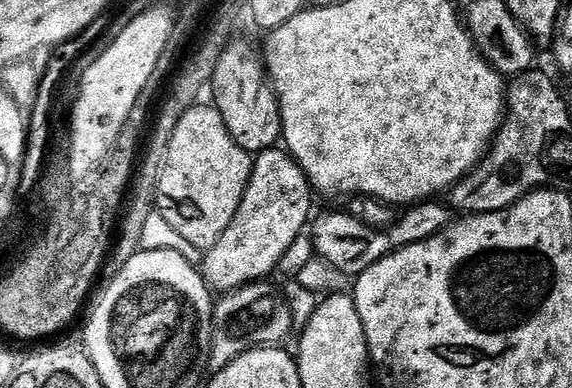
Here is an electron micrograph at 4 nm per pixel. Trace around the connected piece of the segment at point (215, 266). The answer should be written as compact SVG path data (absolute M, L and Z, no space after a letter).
M272 147L263 148L260 152L255 156L252 175L235 217L219 233L215 245L203 254L202 263L199 262L199 271L209 289L221 291L223 286L229 285L251 268L277 268L287 248L297 242L298 238L293 234L296 219L291 211L296 203L292 199L281 199L282 193L295 192L298 187L296 178L288 171L292 159L287 152Z

